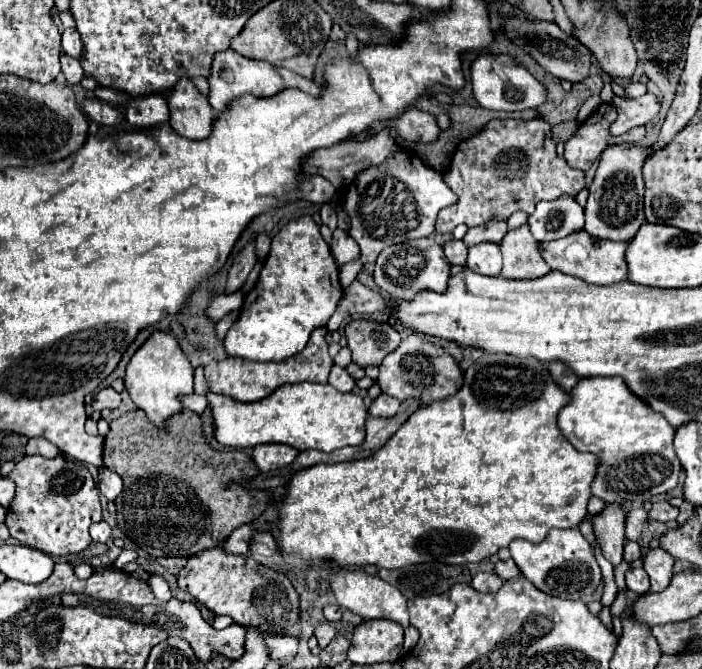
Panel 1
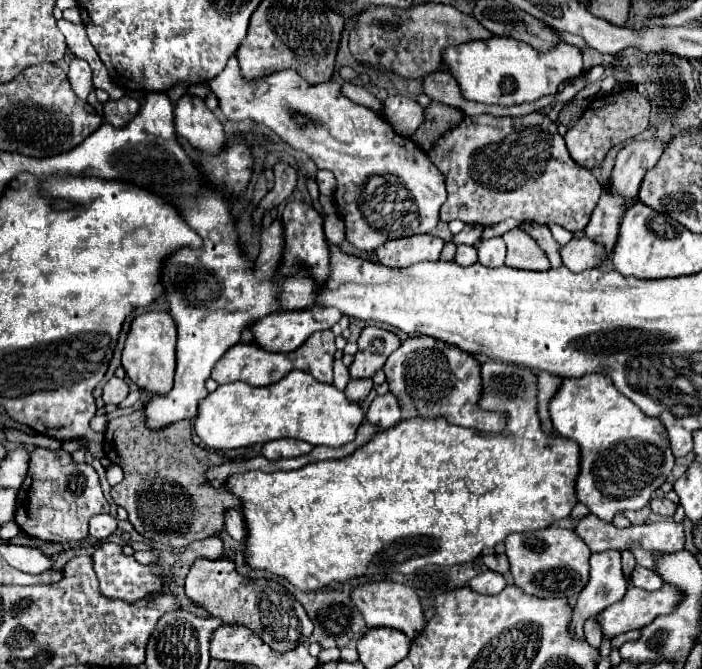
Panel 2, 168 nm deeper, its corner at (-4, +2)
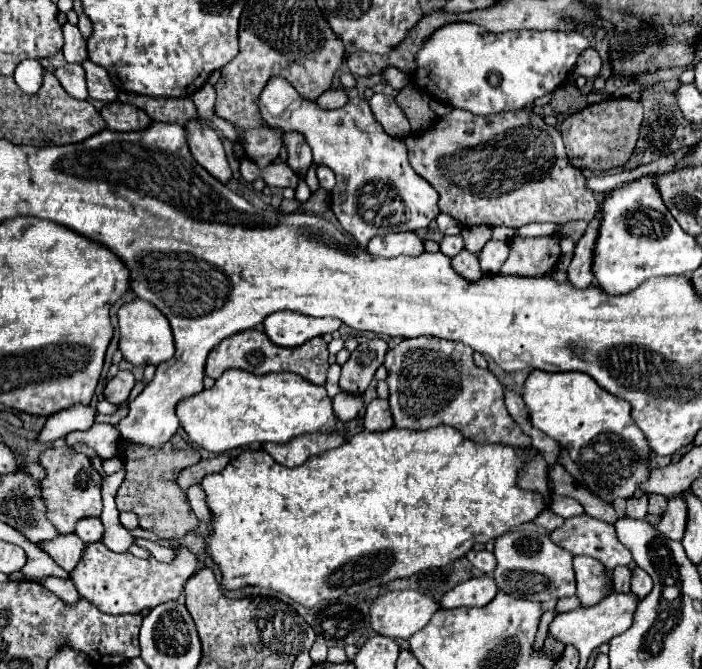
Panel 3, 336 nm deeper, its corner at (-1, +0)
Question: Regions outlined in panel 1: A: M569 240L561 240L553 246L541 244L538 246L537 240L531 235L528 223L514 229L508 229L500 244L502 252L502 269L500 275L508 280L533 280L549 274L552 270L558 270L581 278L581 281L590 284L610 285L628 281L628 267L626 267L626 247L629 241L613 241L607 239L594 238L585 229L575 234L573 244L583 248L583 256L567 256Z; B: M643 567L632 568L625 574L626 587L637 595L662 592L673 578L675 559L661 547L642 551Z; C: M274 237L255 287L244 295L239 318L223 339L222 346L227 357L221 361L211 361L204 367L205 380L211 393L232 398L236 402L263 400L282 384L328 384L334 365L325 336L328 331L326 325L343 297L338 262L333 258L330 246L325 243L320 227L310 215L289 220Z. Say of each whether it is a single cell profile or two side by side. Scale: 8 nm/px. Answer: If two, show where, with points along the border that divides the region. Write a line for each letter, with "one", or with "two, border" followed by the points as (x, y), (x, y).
A: two, border (538, 246), (540, 255), (551, 270)
B: two, border (641, 567), (649, 579), (649, 589), (646, 593)
C: two, border (325, 326), (317, 327), (309, 335), (303, 349), (282, 361), (262, 362), (227, 357)

